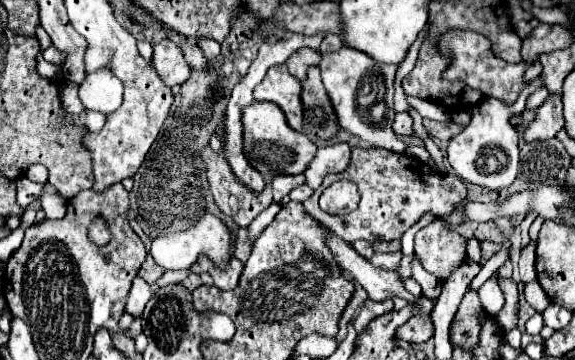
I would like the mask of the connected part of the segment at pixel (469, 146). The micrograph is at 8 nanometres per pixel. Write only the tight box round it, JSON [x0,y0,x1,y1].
[447,76,543,190]

